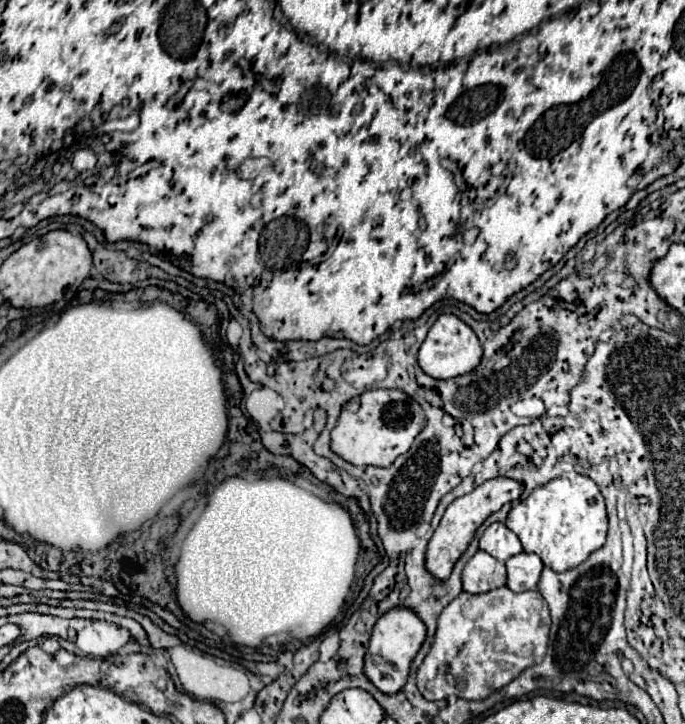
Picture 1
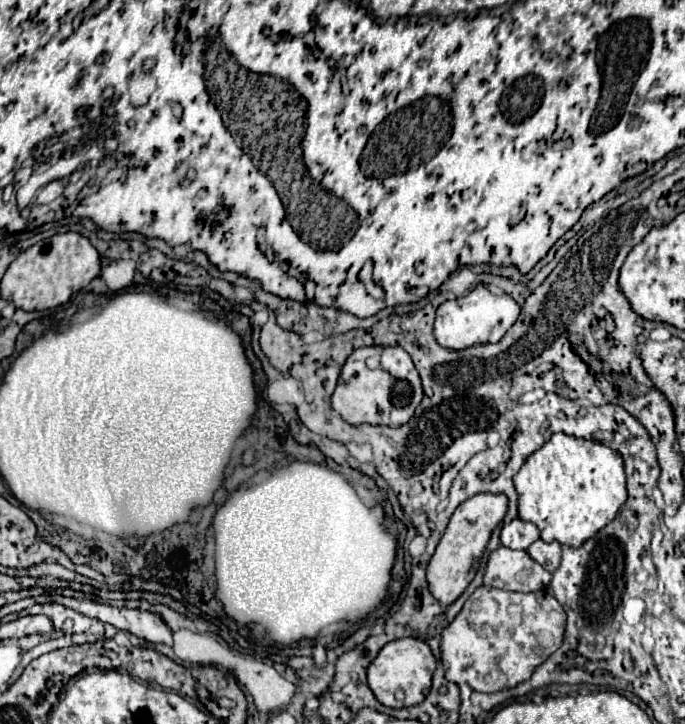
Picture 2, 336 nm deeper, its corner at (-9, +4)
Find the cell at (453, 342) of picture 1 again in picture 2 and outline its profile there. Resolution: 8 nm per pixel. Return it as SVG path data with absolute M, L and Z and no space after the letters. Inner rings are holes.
M478 286L470 294L456 300L446 300L438 308L434 336L436 342L448 350L464 350L476 344L496 344L506 334L506 330L518 320L518 314L520 306L510 296L494 296L488 292L488 288Z

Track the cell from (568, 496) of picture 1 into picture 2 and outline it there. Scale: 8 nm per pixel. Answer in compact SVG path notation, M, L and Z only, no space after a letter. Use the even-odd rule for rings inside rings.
M554 434L540 450L536 450L514 476L518 490L518 516L538 526L544 542L560 542L562 546L580 548L598 530L616 518L618 508L626 502L626 478L622 460L604 444L574 438L566 434Z

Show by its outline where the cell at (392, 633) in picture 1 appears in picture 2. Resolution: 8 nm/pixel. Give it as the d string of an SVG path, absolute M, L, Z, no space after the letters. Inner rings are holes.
M398 638L388 642L378 656L372 660L372 664L368 666L368 684L374 692L374 696L390 708L404 708L404 706L416 706L420 704L432 684L432 674L436 670L436 660L432 656L430 646L424 640L418 638ZM402 688L404 690L404 700L396 700L396 690Z

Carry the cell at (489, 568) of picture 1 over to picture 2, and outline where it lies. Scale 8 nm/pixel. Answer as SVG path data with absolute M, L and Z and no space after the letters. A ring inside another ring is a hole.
M496 548L486 564L484 586L516 592L536 592L550 584L550 572L534 562L528 552Z

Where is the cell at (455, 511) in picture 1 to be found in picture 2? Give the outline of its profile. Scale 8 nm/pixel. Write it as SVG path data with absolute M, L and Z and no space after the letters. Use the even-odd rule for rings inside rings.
M476 494L472 498L468 498L466 502L462 502L458 506L458 510L452 514L450 524L444 532L444 536L440 538L434 556L428 562L428 586L430 592L434 594L434 598L438 602L452 604L464 590L466 586L472 582L472 578L476 576L476 570L480 566L480 558L482 552L490 540L492 530L502 522L502 518L506 516L508 510L508 496L506 494Z

